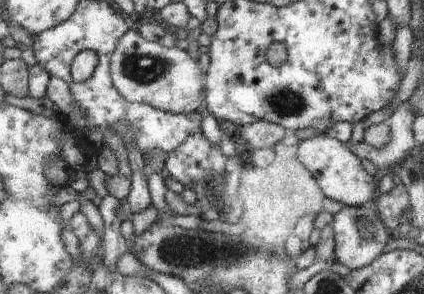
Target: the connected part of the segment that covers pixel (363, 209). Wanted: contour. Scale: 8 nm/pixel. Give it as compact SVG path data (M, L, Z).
M368 205L344 206L335 214L332 230L334 230L334 240L336 240L336 260L350 270L359 270L373 264L378 256L385 254L384 248L394 236L381 220L379 212L370 210Z

